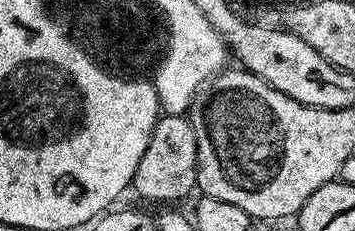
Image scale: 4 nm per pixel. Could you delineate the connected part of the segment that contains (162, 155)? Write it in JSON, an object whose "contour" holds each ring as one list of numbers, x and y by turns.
{"contour":[[159,115,156,126,152,130,152,138,148,142,148,150,144,158,140,158,140,166,134,175,133,191,138,191,146,200,182,200,190,191,195,191,198,182,198,143,194,124,185,115]]}

